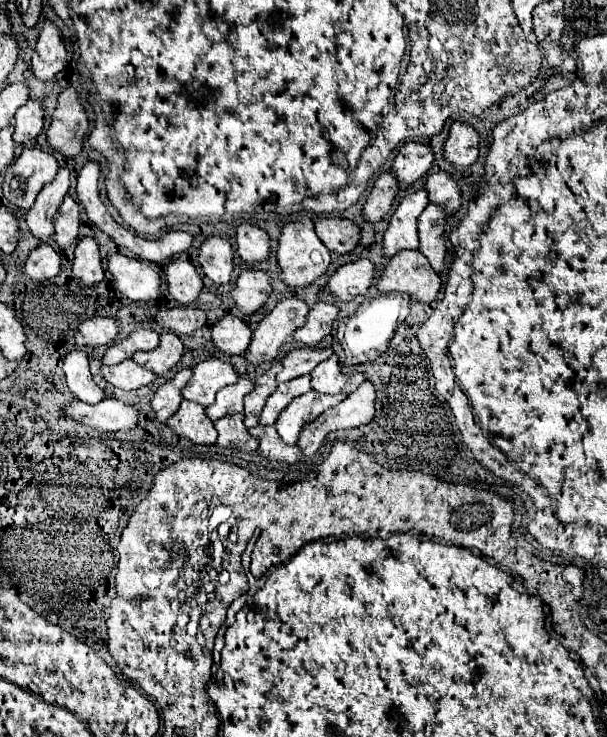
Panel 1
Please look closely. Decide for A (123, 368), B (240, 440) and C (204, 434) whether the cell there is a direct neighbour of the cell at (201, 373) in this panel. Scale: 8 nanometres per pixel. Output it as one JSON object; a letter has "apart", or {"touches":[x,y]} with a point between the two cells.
{"A":"apart","B":"apart","C":{"touches":[194,402]}}

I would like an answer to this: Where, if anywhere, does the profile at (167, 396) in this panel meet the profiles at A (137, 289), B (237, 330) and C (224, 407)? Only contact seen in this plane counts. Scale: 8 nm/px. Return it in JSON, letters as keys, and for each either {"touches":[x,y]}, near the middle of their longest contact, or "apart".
{"A":"apart","B":"apart","C":"apart"}

